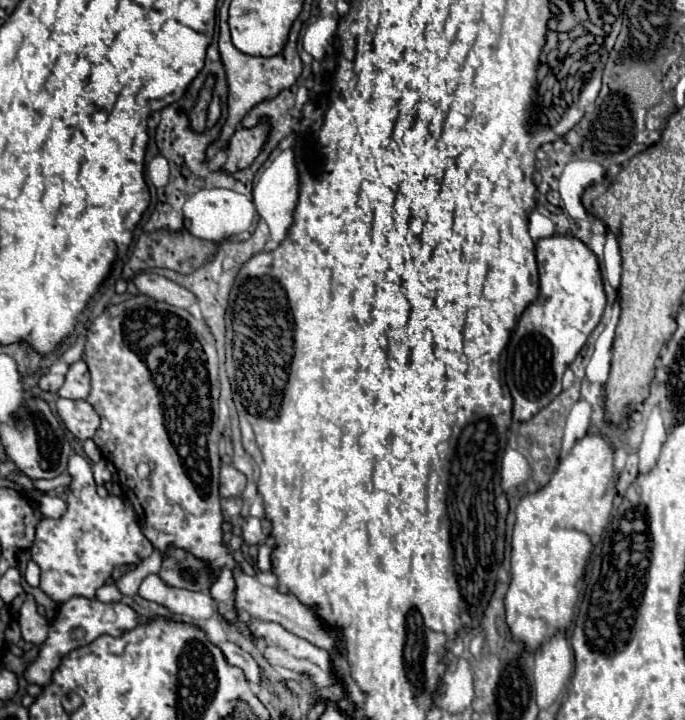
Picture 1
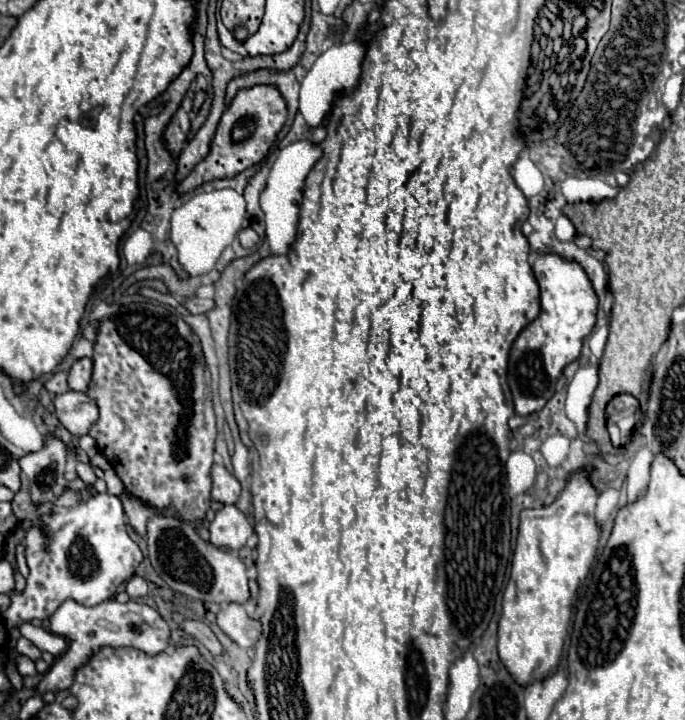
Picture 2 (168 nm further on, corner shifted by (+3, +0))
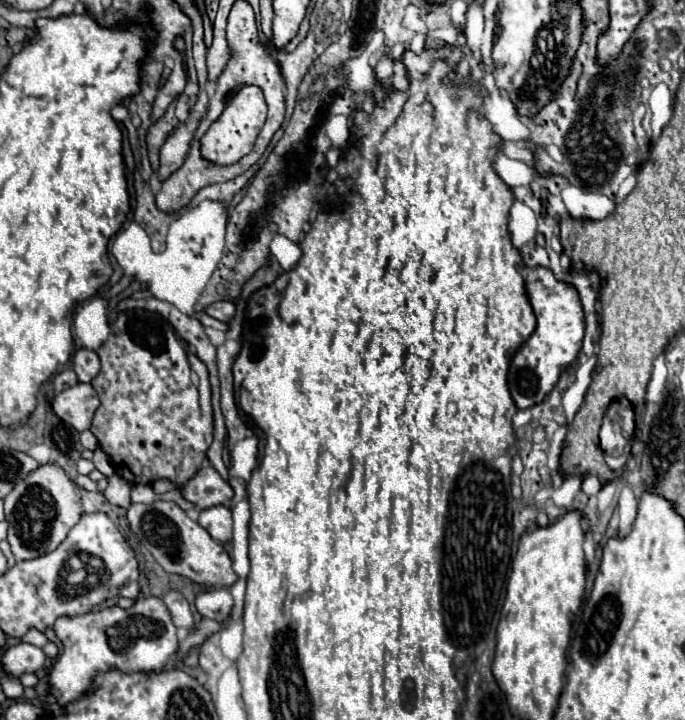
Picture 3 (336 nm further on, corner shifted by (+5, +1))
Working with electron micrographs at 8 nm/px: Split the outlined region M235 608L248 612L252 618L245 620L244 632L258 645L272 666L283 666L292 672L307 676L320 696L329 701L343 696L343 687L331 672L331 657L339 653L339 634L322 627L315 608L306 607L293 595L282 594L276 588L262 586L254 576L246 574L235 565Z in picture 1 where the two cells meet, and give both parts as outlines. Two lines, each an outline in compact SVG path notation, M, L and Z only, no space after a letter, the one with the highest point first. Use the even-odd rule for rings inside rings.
M235 565L233 569L235 581L234 604L235 608L248 612L252 618L264 620L265 622L276 622L281 624L287 632L299 638L308 640L314 646L327 650L332 656L339 653L339 634L335 630L328 630L322 627L322 622L316 615L315 608L306 607L293 595L282 594L276 588L262 586L254 576L246 574L242 568Z
M249 618L249 620L245 620L244 625L244 632L258 645L264 658L272 666L283 666L283 668L288 668L292 672L304 674L313 682L317 691L320 692L320 696L329 701L343 696L343 687L336 680L334 673L331 672L332 655L327 650L314 646L308 640L287 632L281 624L276 624L276 622L265 622L264 620L258 620L258 618Z

